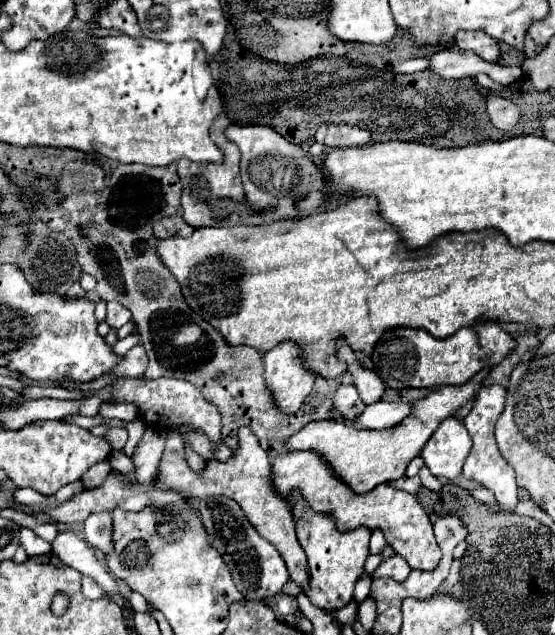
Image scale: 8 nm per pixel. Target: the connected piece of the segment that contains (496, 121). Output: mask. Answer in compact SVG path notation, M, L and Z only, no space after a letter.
M488 94L484 100L486 100L486 112L490 116L490 122L498 130L510 132L520 122L520 108L512 100L500 94Z

